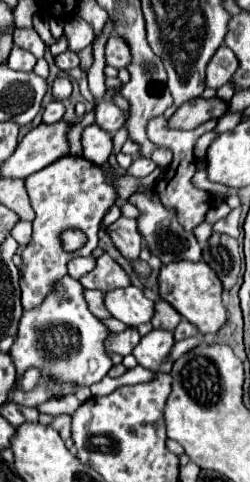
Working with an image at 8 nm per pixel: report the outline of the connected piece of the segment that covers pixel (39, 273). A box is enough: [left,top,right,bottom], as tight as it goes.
[18,155,116,311]

